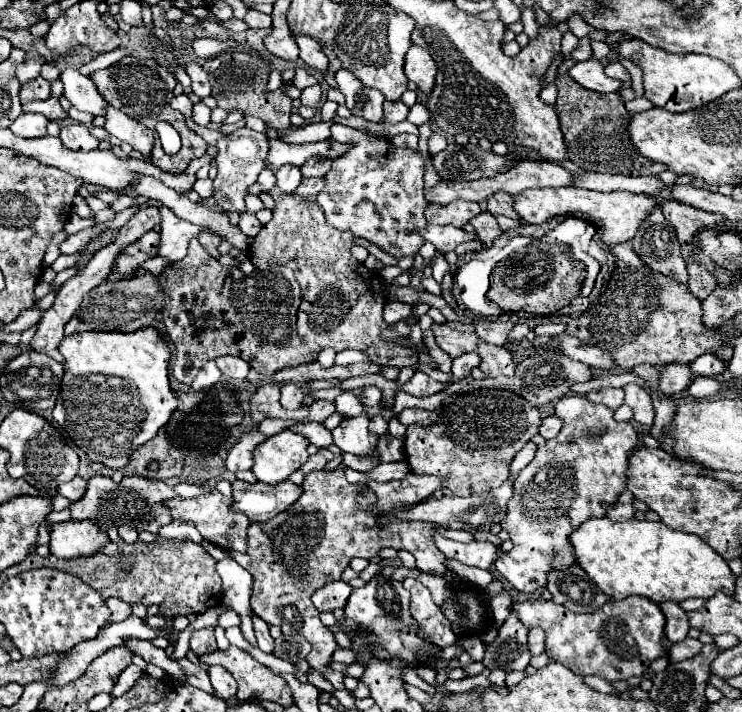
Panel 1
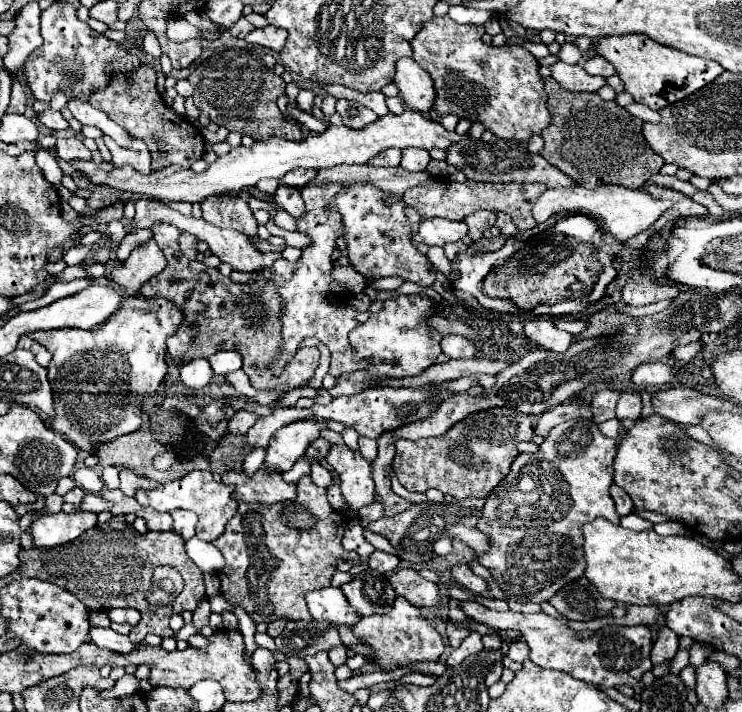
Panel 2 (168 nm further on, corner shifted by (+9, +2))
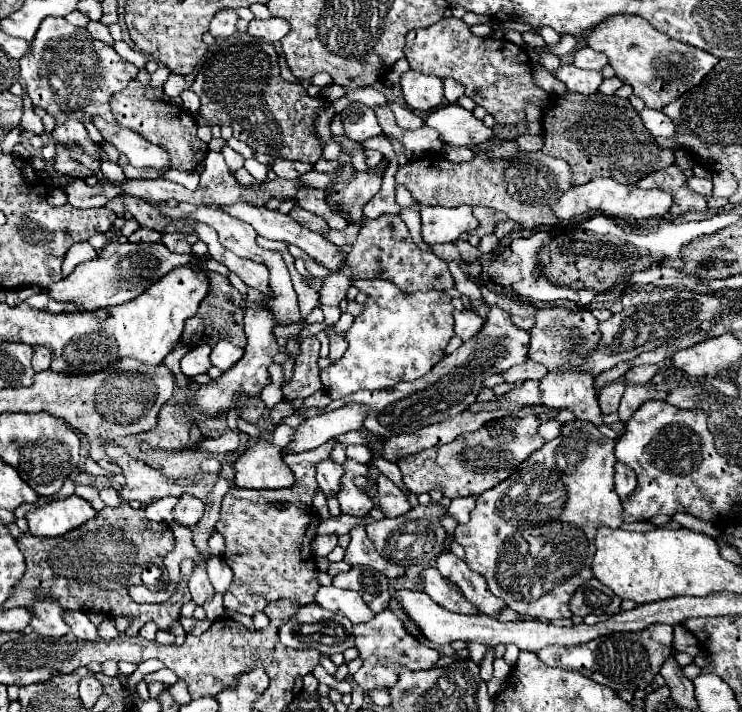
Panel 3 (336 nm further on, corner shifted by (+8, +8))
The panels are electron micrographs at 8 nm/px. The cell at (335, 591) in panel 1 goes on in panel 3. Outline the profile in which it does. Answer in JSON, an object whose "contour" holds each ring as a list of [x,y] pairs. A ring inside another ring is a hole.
{"contour":[[[333,585],[319,587],[319,591],[315,595],[315,603],[319,603],[321,607],[325,607],[333,613],[341,613],[341,615],[349,617],[353,623],[365,623],[365,621],[373,619],[373,611],[365,605],[365,601],[359,597],[359,593],[337,589]]]}

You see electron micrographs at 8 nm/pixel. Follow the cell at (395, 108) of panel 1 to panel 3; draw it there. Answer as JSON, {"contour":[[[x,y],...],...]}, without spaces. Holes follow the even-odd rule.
{"contour":[[[361,87],[361,89],[353,89],[353,91],[347,91],[347,99],[349,101],[357,101],[357,103],[363,103],[367,107],[377,107],[377,105],[383,105],[385,101],[385,95],[383,91],[375,89],[375,87]]]}

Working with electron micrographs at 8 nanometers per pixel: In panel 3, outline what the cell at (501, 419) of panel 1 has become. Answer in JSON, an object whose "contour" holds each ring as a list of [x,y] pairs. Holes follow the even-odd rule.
{"contour":[[[533,415],[491,419],[475,433],[461,435],[449,445],[435,445],[417,453],[415,457],[401,457],[397,465],[403,473],[403,483],[409,491],[417,495],[439,489],[451,499],[469,495],[477,497],[507,479],[517,469],[517,465],[529,457],[529,453],[537,451],[545,443],[545,439],[537,435],[537,427],[539,423]]]}

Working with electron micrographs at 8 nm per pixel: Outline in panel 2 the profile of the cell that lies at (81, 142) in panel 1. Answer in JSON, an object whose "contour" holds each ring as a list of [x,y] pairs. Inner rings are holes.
{"contour":[[[76,137],[58,139],[56,141],[56,155],[62,161],[90,161],[92,159],[92,153]]]}

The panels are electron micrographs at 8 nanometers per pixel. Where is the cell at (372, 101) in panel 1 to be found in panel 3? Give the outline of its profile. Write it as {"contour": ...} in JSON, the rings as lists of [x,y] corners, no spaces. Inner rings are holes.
{"contour":[[[349,103],[343,111],[341,111],[341,119],[343,119],[343,127],[345,127],[345,135],[353,141],[363,141],[375,135],[381,135],[381,127],[379,121],[373,113],[373,109],[359,105],[359,103]]]}

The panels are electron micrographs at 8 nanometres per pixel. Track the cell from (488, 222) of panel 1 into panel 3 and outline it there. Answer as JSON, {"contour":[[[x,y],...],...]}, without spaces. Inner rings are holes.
{"contour":[[[473,207],[473,215],[479,221],[479,227],[473,231],[473,235],[477,237],[485,237],[489,233],[493,233],[493,227],[497,221],[505,221],[505,213],[501,211],[493,211],[489,207]]]}

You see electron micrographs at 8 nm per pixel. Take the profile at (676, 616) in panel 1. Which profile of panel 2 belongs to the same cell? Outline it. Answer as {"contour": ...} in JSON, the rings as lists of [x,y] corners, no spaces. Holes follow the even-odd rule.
{"contour":[[[666,625],[660,627],[658,639],[654,643],[652,657],[650,657],[652,663],[654,665],[662,665],[662,663],[670,661],[676,655],[676,651],[678,651],[678,635],[672,629],[668,629]]]}

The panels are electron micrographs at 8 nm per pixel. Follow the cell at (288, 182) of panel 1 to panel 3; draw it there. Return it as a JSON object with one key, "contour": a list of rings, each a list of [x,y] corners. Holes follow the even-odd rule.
{"contour":[[[295,203],[295,207],[291,209],[289,215],[291,215],[299,225],[303,225],[303,227],[307,227],[307,229],[311,229],[311,231],[321,231],[321,229],[327,227],[327,223],[325,223],[325,219],[323,219],[321,215],[303,209],[299,203]]]}

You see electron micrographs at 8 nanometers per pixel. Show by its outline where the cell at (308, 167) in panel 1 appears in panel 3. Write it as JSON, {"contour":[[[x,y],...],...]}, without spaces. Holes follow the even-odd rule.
{"contour":[[[281,159],[281,161],[275,161],[275,165],[273,165],[271,169],[273,169],[275,175],[281,177],[281,179],[297,179],[299,175],[311,171],[313,165],[309,165],[309,163],[301,163],[301,161]]]}

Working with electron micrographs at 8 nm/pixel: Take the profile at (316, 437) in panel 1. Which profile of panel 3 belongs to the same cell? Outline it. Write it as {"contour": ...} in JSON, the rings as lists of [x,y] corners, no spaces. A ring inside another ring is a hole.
{"contour":[[[331,457],[327,461],[319,461],[315,463],[317,467],[317,483],[323,489],[323,493],[329,497],[333,493],[339,491],[339,479],[343,475],[343,465],[331,461]]]}

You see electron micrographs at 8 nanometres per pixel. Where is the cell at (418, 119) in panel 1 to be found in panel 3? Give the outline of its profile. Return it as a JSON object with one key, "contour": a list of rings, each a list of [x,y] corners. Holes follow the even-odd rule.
{"contour":[[[457,103],[435,109],[423,125],[435,129],[445,145],[455,147],[481,145],[493,137],[493,131],[487,129],[483,121],[479,121],[471,111],[459,107]]]}

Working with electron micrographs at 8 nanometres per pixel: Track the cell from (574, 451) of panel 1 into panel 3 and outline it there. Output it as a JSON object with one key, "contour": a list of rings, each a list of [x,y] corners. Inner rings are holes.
{"contour":[[[575,419],[563,423],[559,437],[547,441],[537,453],[531,453],[511,477],[479,495],[469,523],[457,525],[453,535],[465,549],[467,565],[481,573],[487,579],[491,593],[501,597],[513,611],[549,621],[571,617],[571,595],[579,585],[593,577],[591,561],[597,525],[623,525],[623,507],[613,485],[613,465],[617,463],[613,447],[615,441],[603,437],[589,421]]]}

